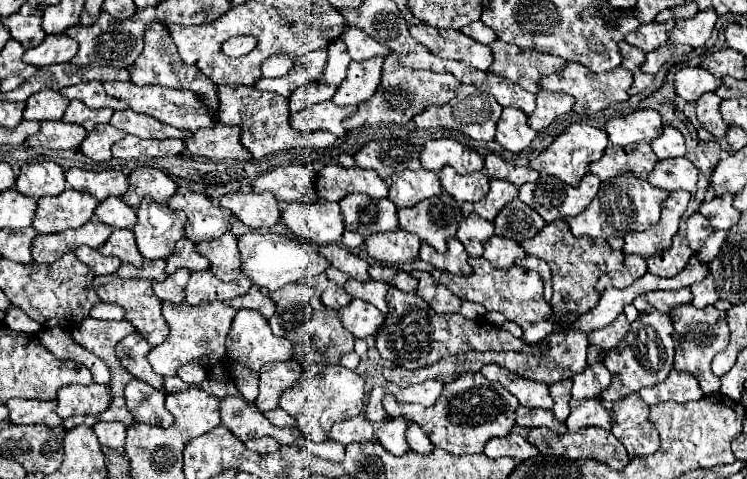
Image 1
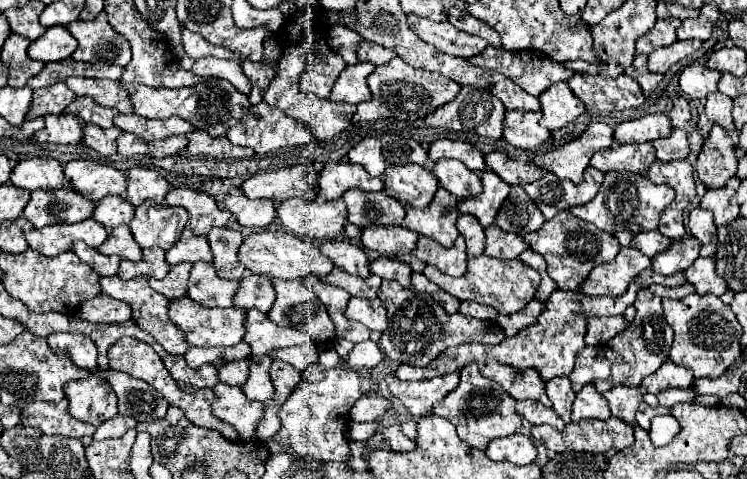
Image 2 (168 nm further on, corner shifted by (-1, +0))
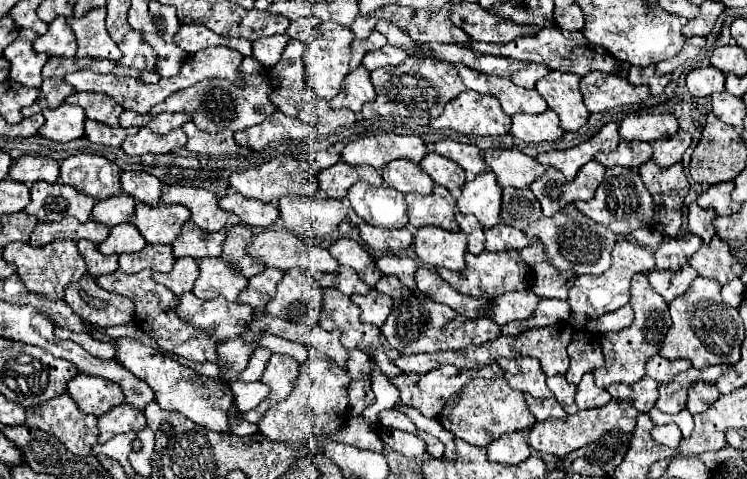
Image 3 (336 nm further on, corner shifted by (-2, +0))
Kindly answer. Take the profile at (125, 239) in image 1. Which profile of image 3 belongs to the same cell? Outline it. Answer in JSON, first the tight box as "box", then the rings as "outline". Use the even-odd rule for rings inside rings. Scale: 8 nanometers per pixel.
{"box":[99,223,147,255],"outline":[[[121,223],[111,227],[109,237],[99,245],[103,255],[121,255],[121,253],[137,253],[147,245],[143,235],[137,231],[133,223]]]}

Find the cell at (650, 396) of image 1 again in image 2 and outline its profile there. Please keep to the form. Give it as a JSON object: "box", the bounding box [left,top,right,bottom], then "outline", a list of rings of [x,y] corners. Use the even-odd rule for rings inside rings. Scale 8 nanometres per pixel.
{"box":[644,361,694,395],"outline":[[[672,361],[664,363],[664,367],[660,367],[660,371],[656,371],[656,375],[650,375],[648,379],[644,379],[644,387],[648,393],[658,395],[664,389],[690,389],[694,383],[692,379],[692,371],[688,371],[686,367],[680,367]]]}

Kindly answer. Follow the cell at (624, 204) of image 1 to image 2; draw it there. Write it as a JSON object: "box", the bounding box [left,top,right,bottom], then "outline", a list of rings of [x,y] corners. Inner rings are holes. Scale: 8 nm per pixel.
{"box":[570,173,674,233],"outline":[[[606,173],[604,175],[604,183],[598,191],[598,195],[580,207],[572,207],[570,213],[578,219],[584,219],[588,223],[594,223],[600,231],[606,233],[616,233],[622,229],[628,229],[632,233],[640,233],[640,231],[650,231],[650,229],[658,229],[658,221],[660,221],[660,213],[672,203],[674,199],[674,189],[668,185],[654,185],[648,177],[644,175],[630,175],[630,173]]]}

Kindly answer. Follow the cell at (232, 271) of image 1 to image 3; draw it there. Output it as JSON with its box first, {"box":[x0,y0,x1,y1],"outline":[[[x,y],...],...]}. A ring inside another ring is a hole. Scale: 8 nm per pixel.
{"box":[221,225,265,277],"outline":[[[237,225],[227,231],[221,255],[229,263],[233,263],[245,277],[253,277],[265,269],[265,265],[259,259],[251,259],[251,255],[245,251],[249,243],[251,243],[251,229],[247,225]]]}

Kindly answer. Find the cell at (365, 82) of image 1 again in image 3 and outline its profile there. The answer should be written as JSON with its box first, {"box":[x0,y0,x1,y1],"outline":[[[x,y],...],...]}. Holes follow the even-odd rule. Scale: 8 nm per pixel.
{"box":[329,65,375,115],"outline":[[[361,65],[345,77],[345,83],[341,85],[339,95],[333,97],[329,105],[333,109],[351,109],[355,115],[359,115],[363,103],[373,99],[375,99],[375,87],[371,85],[369,71]]]}

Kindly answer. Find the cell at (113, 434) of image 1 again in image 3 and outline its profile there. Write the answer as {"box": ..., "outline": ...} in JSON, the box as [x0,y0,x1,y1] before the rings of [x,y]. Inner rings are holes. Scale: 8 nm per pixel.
{"box":[99,403,147,443],"outline":[[[121,403],[99,417],[99,443],[105,443],[119,433],[141,431],[145,427],[147,427],[147,421],[143,411],[131,407],[129,403]]]}

